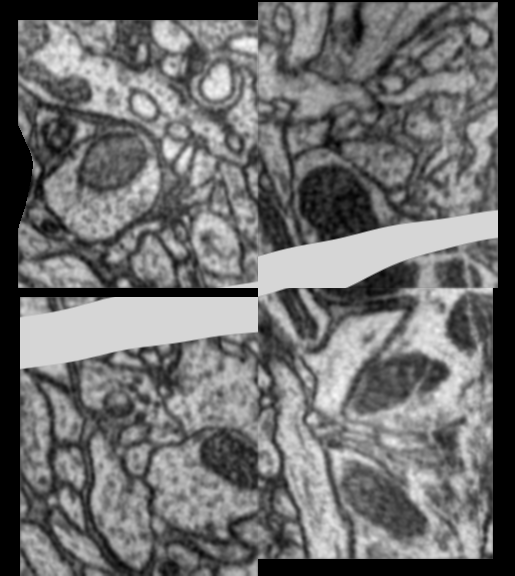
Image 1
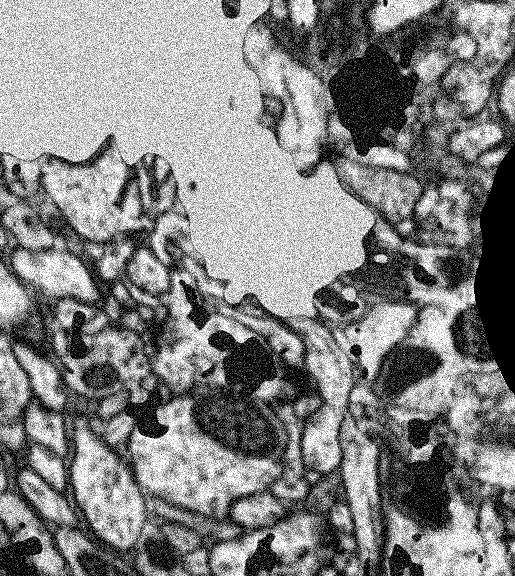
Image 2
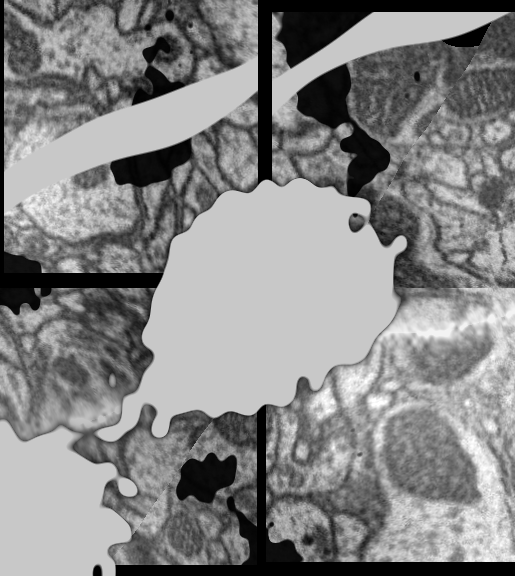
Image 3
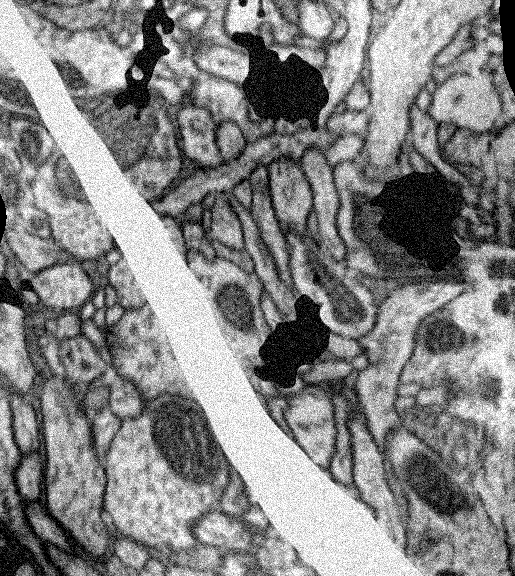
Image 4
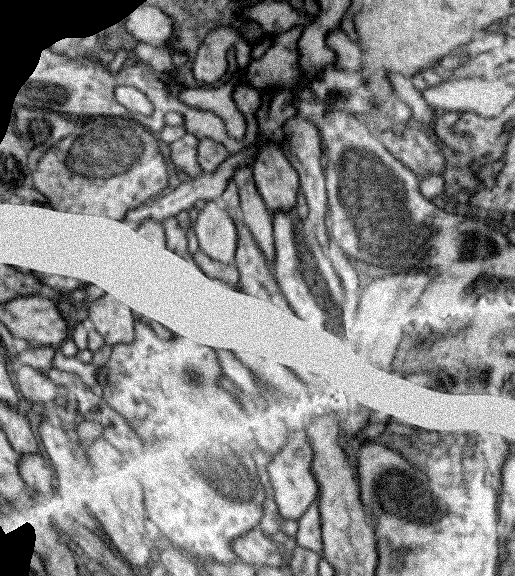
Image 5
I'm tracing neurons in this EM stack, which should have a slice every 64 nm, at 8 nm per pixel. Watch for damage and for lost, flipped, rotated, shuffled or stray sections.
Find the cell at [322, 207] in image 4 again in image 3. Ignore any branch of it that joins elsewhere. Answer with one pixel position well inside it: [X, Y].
[280, 168]

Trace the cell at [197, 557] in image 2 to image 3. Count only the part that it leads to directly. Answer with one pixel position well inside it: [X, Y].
[216, 551]

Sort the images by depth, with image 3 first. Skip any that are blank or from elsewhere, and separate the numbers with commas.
3, 2, 1, 5, 4

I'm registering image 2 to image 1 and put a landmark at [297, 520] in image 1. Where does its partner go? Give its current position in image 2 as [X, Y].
[347, 522]

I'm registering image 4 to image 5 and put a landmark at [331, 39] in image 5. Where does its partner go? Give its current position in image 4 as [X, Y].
[357, 80]

